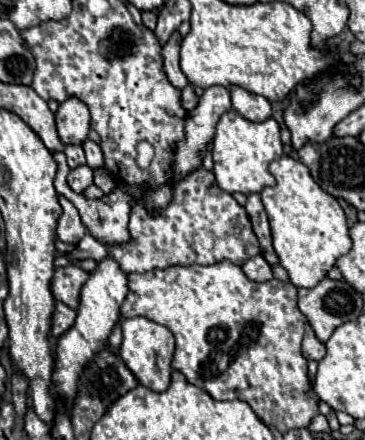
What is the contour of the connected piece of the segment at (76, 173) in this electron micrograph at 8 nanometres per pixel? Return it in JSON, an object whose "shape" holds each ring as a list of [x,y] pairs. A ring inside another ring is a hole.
{"shape":[[[82,164],[78,168],[72,168],[70,174],[68,174],[68,184],[74,192],[82,194],[84,188],[88,188],[92,184],[92,168],[86,166],[86,164]]]}

